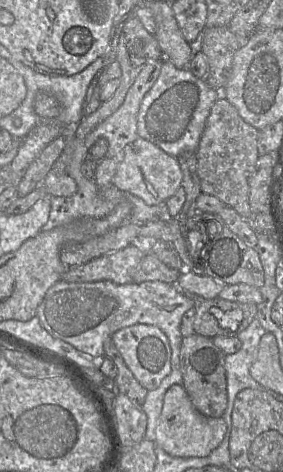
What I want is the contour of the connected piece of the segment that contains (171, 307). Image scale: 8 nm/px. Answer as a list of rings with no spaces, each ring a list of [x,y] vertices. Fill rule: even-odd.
[[[60,279],[47,290],[35,316],[51,335],[94,357],[104,356],[103,343],[106,338],[124,327],[134,324],[155,325],[165,333],[171,349],[171,370],[156,389],[147,392],[142,404],[147,416],[144,438],[155,442],[155,429],[165,392],[173,384],[182,384],[179,354],[183,336],[180,323],[183,314],[192,307],[194,300],[187,297],[175,283],[144,281],[117,284],[109,280],[68,282]]]

